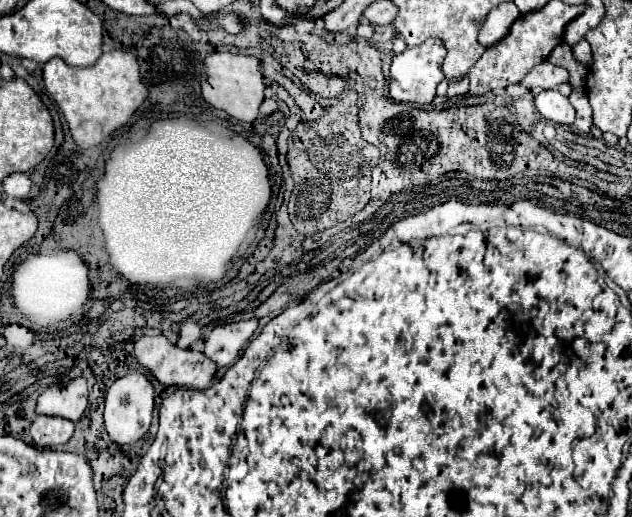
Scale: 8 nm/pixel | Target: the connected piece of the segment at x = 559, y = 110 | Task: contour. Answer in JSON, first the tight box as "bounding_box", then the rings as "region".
{"bounding_box":[535,91,575,125],"region":[[[539,91],[535,95],[535,107],[549,121],[565,123],[565,125],[573,125],[575,121],[573,105],[559,91]]]}

